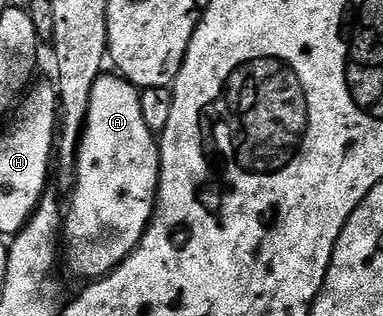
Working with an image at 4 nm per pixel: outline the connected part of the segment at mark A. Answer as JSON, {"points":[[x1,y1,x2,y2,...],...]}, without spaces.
{"points":[[104,72,93,85,89,110,76,154,76,185,70,191,72,203,67,203,62,218,62,258,83,280,106,277,121,266,148,231,148,222,156,208,156,190,160,186,160,147,157,135,146,128,142,120,142,100,136,85,119,73]]}

